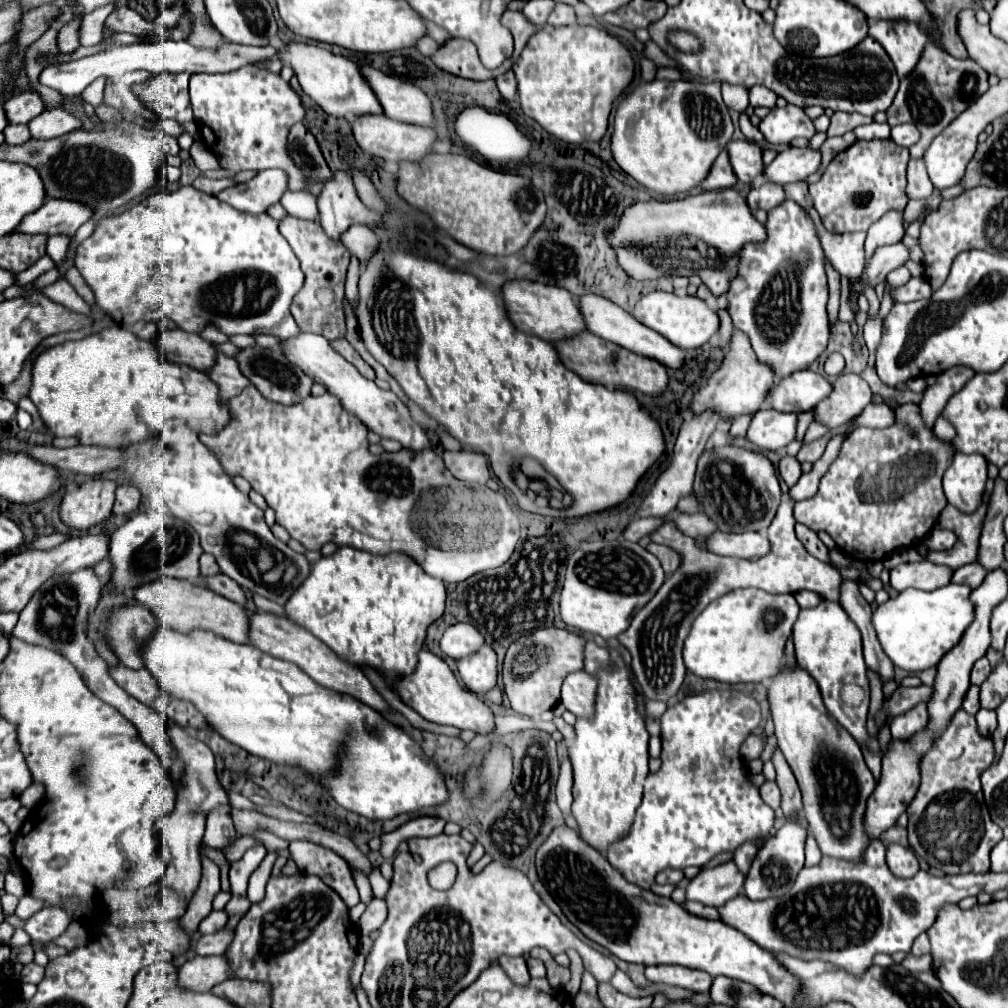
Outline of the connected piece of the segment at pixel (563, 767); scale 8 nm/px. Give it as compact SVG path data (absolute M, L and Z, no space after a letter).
M564 760L560 764L560 776L558 776L558 784L556 784L556 798L558 798L558 806L562 810L564 816L570 816L572 810L572 766L568 760Z

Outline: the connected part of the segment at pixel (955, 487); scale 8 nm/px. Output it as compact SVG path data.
M956 452L944 474L948 504L962 512L974 512L986 486L986 458L982 454Z

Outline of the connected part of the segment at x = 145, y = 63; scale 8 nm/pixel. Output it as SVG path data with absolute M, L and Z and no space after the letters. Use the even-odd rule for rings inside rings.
M162 40L158 44L130 44L130 46L112 46L106 48L104 52L98 52L94 56L86 56L74 62L66 62L66 64L56 64L56 66L48 66L40 72L38 80L42 86L48 86L56 92L60 92L62 96L80 96L96 78L100 76L120 76L132 70L148 70L154 74L162 74L162 72L232 72L238 70L242 66L248 64L258 64L264 60L270 60L276 56L276 48L272 46L264 46L264 48L256 48L256 46L240 46L240 44L232 44L232 42L224 42L218 48L198 48L192 46L190 42L174 42L174 40Z

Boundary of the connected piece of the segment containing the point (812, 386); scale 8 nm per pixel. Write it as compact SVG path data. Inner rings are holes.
M800 370L770 392L770 406L780 412L808 412L832 394L834 386L812 370Z

